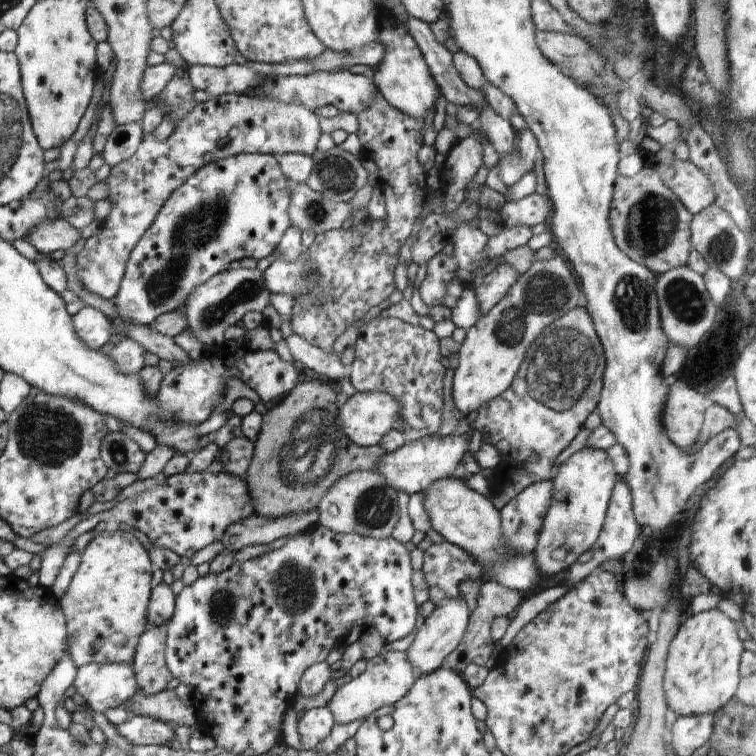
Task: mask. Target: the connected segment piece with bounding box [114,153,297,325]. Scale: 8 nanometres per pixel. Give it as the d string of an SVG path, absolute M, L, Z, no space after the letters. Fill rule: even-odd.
M243 153L204 166L186 183L172 192L154 223L132 250L123 282L114 298L117 312L124 323L150 325L158 316L180 309L202 284L229 269L233 261L272 258L286 229L290 194L297 184L280 169L274 155Z

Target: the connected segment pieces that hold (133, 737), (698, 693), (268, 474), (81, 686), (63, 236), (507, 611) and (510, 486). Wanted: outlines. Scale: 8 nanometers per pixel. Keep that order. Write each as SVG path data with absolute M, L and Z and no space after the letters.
M130 715L126 722L114 728L134 745L167 745L175 736L175 728L170 724L145 716Z
M717 608L691 614L683 619L676 636L670 642L666 658L663 689L668 708L673 710L676 716L700 716L714 714L720 710L736 694L740 682L740 658L745 651L742 642L738 637L736 624Z
M317 379L299 381L277 405L269 406L269 412L263 417L262 431L254 443L255 450L249 470L244 476L249 496L254 502L255 515L276 519L288 514L314 510L319 506L320 499L342 476L352 471L376 470L378 460L387 450L380 445L361 447L347 439L335 392L335 385L331 382L320 382Z
M85 664L77 668L73 685L78 694L86 700L86 709L90 713L98 714L123 706L124 702L140 692L131 664Z
M47 219L39 223L26 238L40 255L50 255L57 250L70 250L81 238L78 230L68 221L59 219Z
M488 580L481 583L478 592L477 606L474 611L470 613L470 624L462 636L462 640L458 642L458 646L445 658L444 665L450 667L454 672L462 675L464 668L468 664L478 664L478 666L485 666L486 661L492 656L495 642L490 636L490 628L493 620L500 615L507 615L511 617L524 597L522 594L516 592L516 590L510 590L502 584L498 584L496 580Z
M572 308L570 312L566 312L564 316L558 318L544 328L542 334L538 335L538 338L532 343L532 346L528 349L526 358L524 362L520 365L518 372L516 373L516 378L514 378L512 384L510 384L510 388L508 390L504 390L500 396L496 396L490 400L490 402L486 402L486 404L480 404L478 408L476 408L473 412L471 411L465 416L465 426L472 426L475 430L478 430L482 433L483 439L486 440L488 437L487 443L492 444L492 446L496 446L498 452L500 452L500 458L502 459L501 464L499 465L498 474L494 474L490 481L488 482L489 488L492 493L492 504L496 507L496 510L500 512L502 508L505 507L505 504L508 504L510 500L514 500L514 497L522 492L526 487L529 487L531 484L535 482L548 482L552 479L552 466L554 466L554 462L556 462L556 458L558 454L574 440L574 437L582 430L584 427L584 422L586 418L590 416L591 412L594 412L594 408L597 407L597 404L600 400L600 392L602 390L602 376L605 368L605 354L602 343L594 330L593 320L590 320L590 315L585 308Z

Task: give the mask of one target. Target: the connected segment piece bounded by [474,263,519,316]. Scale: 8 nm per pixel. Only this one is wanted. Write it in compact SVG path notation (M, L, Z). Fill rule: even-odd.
M504 263L482 278L482 283L474 289L476 300L480 304L480 316L492 310L494 304L498 304L508 294L510 286L518 280L518 276L518 272L510 264Z

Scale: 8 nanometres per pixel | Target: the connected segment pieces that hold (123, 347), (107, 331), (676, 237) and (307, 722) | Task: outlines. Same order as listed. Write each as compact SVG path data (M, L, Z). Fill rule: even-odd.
M129 337L118 339L108 354L114 360L116 369L125 375L140 373L145 368L146 350Z
M84 306L74 316L74 326L90 349L102 349L113 334L112 322L99 310Z
M650 163L634 176L616 176L610 204L610 230L616 246L634 262L646 266L659 276L671 268L687 265L692 243L690 240L690 222L692 214L680 198L660 180L652 170Z
M327 706L312 708L301 713L298 720L300 750L316 749L316 746L332 732L335 724L334 716Z

